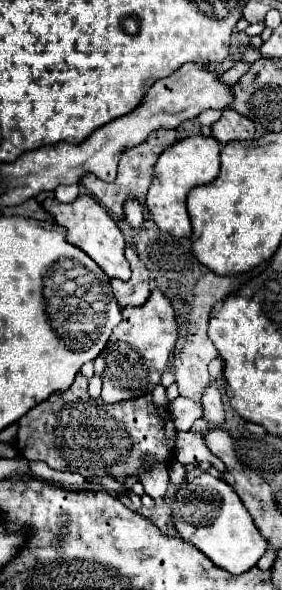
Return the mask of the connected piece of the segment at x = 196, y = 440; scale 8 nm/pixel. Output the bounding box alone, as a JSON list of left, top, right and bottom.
[175,432,225,473]

